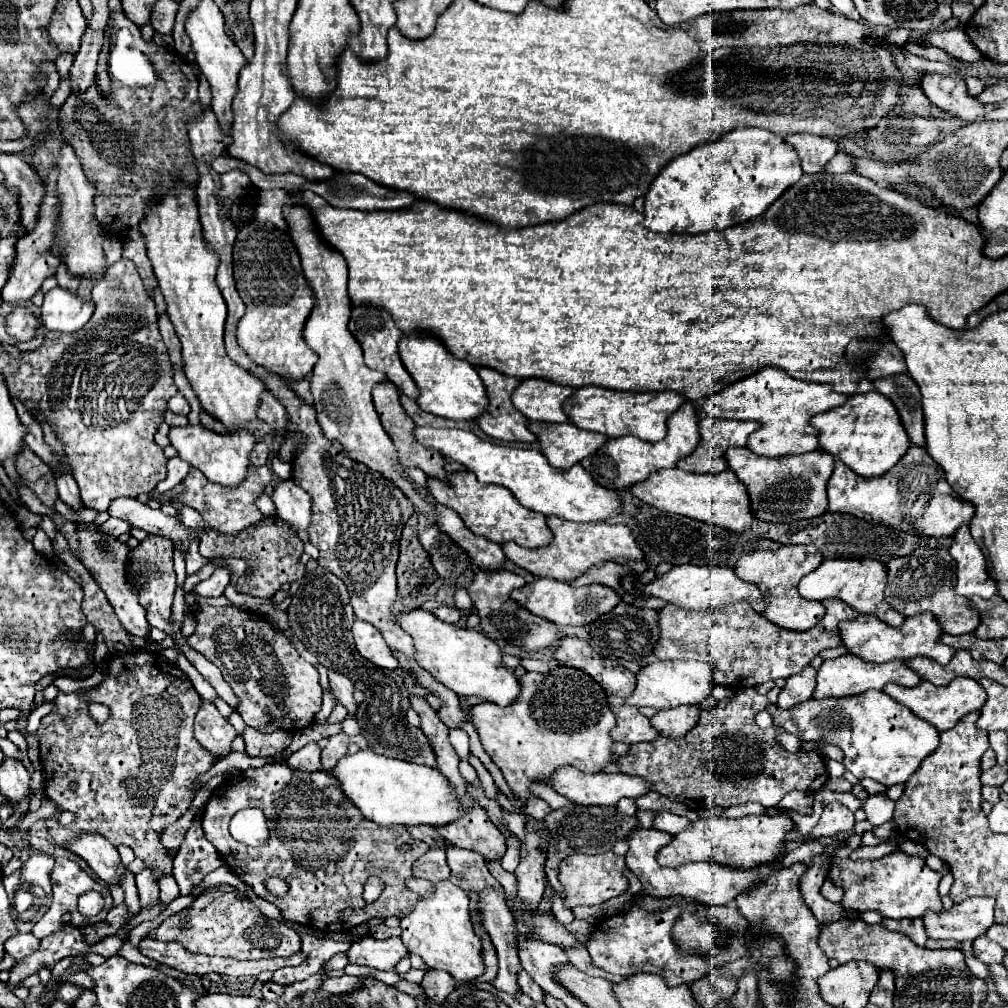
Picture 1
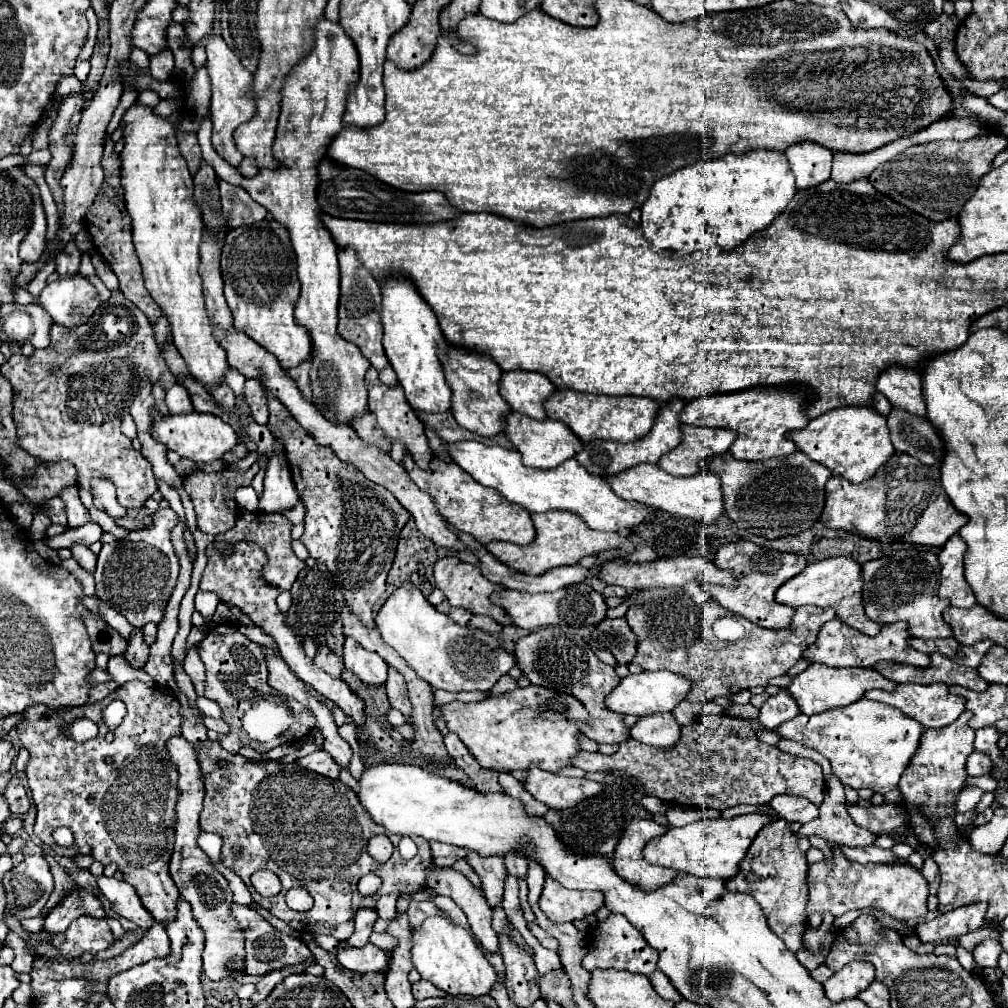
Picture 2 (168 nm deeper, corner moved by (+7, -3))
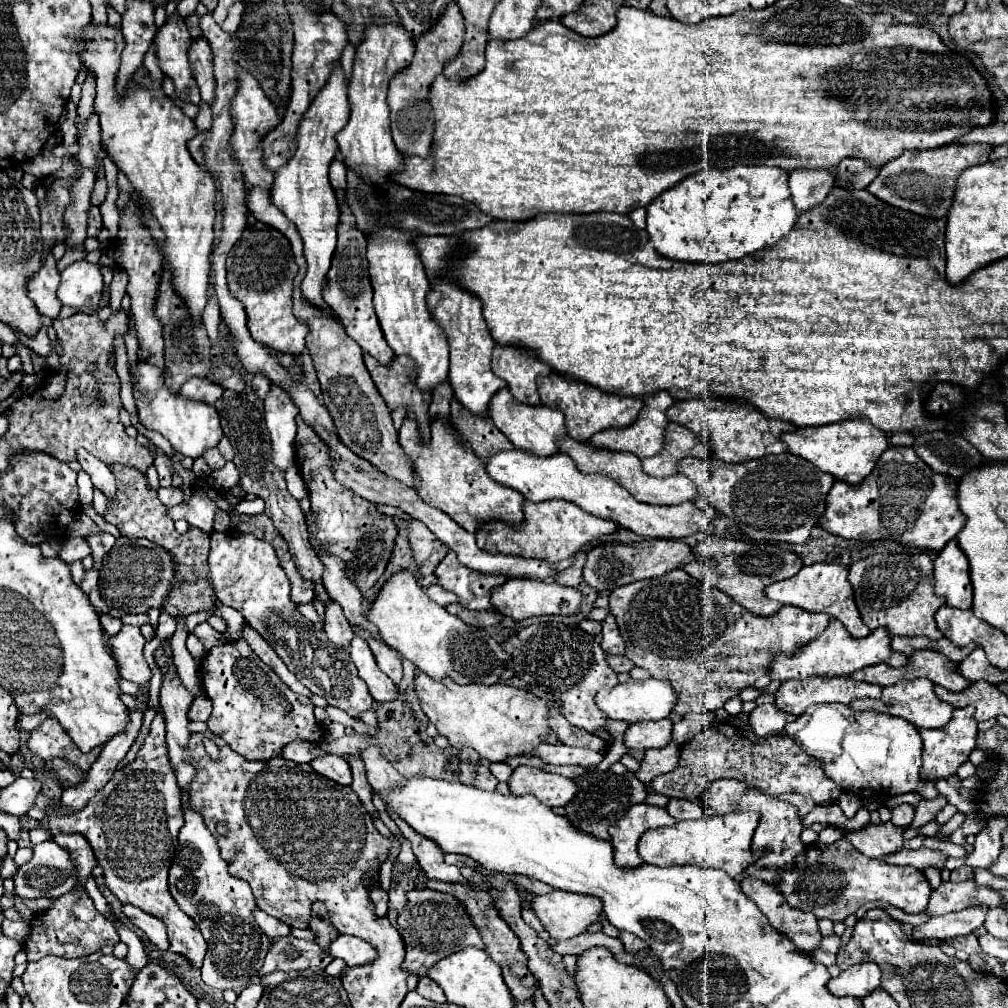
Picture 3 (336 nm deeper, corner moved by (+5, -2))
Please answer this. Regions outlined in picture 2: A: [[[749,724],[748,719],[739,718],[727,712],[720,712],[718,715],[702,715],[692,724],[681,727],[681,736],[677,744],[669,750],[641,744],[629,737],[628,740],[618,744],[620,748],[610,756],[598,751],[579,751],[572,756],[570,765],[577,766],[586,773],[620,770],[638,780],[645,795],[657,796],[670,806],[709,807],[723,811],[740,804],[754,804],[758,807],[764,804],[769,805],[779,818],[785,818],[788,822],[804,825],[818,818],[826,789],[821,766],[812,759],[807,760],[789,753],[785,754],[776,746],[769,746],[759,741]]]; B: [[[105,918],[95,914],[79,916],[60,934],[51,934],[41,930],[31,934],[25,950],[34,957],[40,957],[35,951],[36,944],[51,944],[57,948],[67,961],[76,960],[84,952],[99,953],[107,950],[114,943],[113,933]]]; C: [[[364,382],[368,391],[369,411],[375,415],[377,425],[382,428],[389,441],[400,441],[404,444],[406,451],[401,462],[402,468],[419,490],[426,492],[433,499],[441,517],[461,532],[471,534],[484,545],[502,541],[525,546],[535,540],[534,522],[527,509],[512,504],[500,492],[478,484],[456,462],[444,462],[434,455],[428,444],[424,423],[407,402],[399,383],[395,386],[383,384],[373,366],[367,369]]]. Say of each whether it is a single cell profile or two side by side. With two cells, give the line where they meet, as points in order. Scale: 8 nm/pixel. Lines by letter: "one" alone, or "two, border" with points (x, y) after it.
A: two, border (769, 804), (778, 794), (790, 794), (805, 797), (819, 807)
B: one
C: two, border (406, 451), (421, 468), (426, 468), (429, 460), (434, 455)

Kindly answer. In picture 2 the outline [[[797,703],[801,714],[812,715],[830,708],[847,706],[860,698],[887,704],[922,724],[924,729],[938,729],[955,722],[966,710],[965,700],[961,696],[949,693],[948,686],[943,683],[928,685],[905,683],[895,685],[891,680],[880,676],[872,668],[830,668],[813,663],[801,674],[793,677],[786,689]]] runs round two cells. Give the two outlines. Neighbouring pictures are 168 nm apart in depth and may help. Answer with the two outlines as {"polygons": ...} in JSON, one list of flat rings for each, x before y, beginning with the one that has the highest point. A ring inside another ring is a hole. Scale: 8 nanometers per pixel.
{"polygons":[[[813,663,801,674,793,677,791,684,787,686,791,698,797,703,801,714,812,715,824,712,830,708,847,706,864,698,866,690,879,689,881,691,893,691,896,687,891,680,880,676,879,672,872,668,830,668,822,664]],[[905,683,896,685,894,690,889,692,870,689,865,691,863,697,898,709,898,711,909,716,909,719,916,720,918,724,922,724,924,729,938,729,949,726,966,710,965,700,961,696,949,693,948,686,943,683,928,685]]]}

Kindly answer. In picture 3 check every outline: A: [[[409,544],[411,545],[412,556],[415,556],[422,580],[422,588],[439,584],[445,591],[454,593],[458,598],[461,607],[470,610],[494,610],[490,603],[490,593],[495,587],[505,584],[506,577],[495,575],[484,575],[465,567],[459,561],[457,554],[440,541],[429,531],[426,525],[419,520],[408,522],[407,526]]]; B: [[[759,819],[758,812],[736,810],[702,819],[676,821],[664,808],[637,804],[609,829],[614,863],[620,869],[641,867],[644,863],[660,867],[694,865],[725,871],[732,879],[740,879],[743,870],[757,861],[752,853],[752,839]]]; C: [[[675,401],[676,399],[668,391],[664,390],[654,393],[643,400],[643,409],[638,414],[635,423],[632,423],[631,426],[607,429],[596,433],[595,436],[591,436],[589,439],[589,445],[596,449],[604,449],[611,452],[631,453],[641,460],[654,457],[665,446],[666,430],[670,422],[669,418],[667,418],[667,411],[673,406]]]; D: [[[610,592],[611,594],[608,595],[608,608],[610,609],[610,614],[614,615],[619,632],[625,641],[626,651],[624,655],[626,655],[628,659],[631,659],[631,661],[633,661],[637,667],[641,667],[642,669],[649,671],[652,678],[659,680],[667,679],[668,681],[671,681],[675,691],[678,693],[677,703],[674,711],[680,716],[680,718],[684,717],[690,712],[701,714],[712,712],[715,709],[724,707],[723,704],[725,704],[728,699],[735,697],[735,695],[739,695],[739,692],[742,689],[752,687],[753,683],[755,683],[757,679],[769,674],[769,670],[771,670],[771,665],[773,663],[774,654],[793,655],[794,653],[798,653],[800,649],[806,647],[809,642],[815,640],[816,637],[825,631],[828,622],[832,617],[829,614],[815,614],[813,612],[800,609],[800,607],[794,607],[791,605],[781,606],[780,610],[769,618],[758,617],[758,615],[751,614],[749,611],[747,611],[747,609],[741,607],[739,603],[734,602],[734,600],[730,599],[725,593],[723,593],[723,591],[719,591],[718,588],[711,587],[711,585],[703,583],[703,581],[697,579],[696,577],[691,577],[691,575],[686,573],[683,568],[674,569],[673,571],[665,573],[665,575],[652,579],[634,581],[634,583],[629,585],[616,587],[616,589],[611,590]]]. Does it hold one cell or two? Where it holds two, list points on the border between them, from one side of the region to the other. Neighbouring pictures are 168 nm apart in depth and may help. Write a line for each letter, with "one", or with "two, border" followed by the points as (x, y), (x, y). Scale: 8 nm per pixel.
A: two, border (449, 550), (433, 571), (438, 583)
B: two, border (677, 822), (657, 828), (650, 828), (638, 839), (637, 853), (644, 862)
C: one
D: one

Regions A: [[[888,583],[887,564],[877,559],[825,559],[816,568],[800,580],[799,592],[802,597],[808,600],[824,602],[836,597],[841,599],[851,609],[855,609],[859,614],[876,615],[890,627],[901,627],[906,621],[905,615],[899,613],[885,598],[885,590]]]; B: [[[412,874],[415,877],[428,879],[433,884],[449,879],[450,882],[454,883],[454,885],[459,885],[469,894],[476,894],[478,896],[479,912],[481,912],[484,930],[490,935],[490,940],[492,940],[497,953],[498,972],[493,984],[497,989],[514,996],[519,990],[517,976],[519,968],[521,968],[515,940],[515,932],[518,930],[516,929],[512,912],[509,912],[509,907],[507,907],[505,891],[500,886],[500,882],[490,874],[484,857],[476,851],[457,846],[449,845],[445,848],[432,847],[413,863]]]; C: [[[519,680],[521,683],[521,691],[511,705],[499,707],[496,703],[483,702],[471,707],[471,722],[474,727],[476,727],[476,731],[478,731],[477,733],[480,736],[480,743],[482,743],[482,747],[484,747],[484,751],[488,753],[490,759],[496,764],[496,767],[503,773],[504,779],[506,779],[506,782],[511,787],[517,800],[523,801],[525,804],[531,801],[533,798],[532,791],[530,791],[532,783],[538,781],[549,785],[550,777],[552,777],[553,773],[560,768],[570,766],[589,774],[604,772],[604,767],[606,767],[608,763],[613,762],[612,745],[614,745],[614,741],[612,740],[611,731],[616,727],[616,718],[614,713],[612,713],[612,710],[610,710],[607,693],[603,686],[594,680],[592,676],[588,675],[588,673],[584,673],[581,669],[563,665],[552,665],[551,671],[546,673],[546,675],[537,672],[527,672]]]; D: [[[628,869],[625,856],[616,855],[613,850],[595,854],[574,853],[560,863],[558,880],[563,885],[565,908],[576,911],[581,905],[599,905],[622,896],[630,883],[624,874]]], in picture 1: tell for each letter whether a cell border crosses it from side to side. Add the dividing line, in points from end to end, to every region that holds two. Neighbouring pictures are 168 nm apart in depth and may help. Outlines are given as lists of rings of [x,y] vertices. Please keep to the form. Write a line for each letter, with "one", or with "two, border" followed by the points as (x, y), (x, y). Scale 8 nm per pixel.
A: one
B: two, border (445, 848), (446, 862), (450, 869), (449, 878)
C: one
D: one

